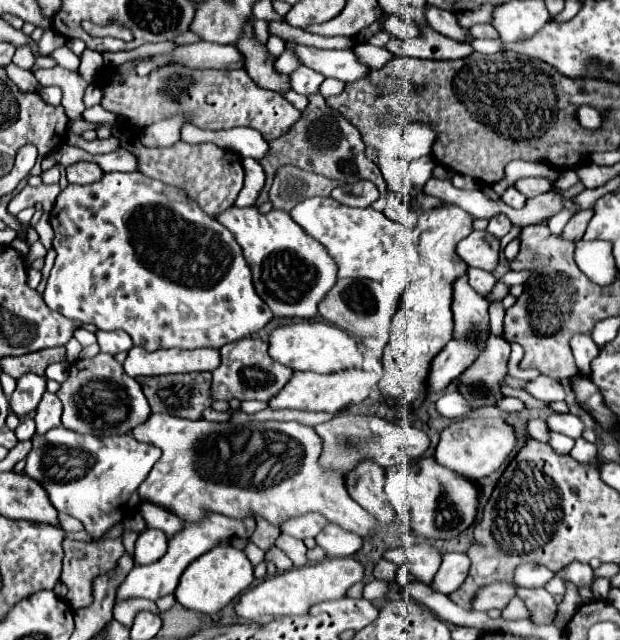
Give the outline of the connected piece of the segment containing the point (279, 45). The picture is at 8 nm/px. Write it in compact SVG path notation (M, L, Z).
M270 35L267 41L267 49L273 59L278 59L285 48L285 41L275 35Z

